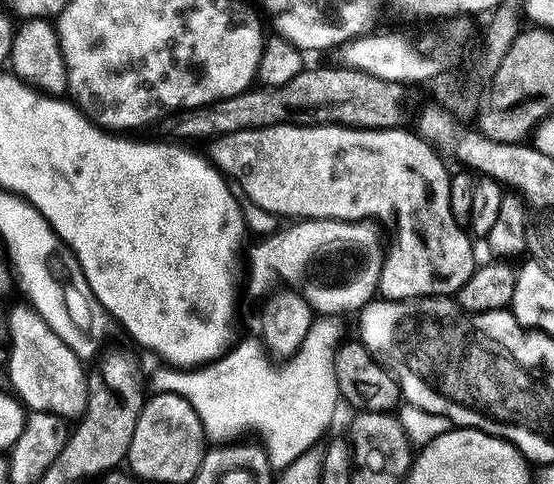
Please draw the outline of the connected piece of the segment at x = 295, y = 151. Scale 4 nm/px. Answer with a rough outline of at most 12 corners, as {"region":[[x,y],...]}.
{"region":[[286,122],[207,156],[276,218],[393,228],[384,299],[452,297],[474,241],[416,131]]}

